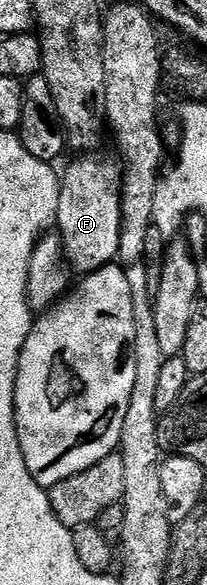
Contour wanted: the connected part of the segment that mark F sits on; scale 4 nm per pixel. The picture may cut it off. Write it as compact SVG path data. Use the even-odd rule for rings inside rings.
M84 154L60 176L58 214L55 227L64 243L64 258L73 273L97 272L120 255L122 238L122 168L115 159L99 154Z

